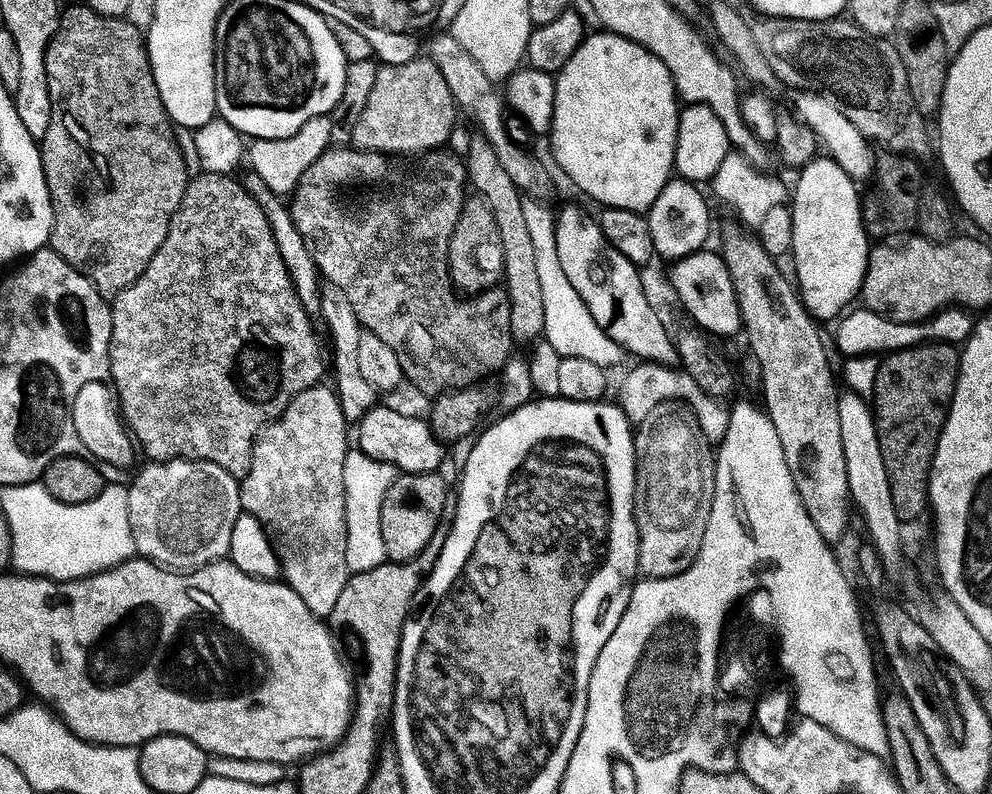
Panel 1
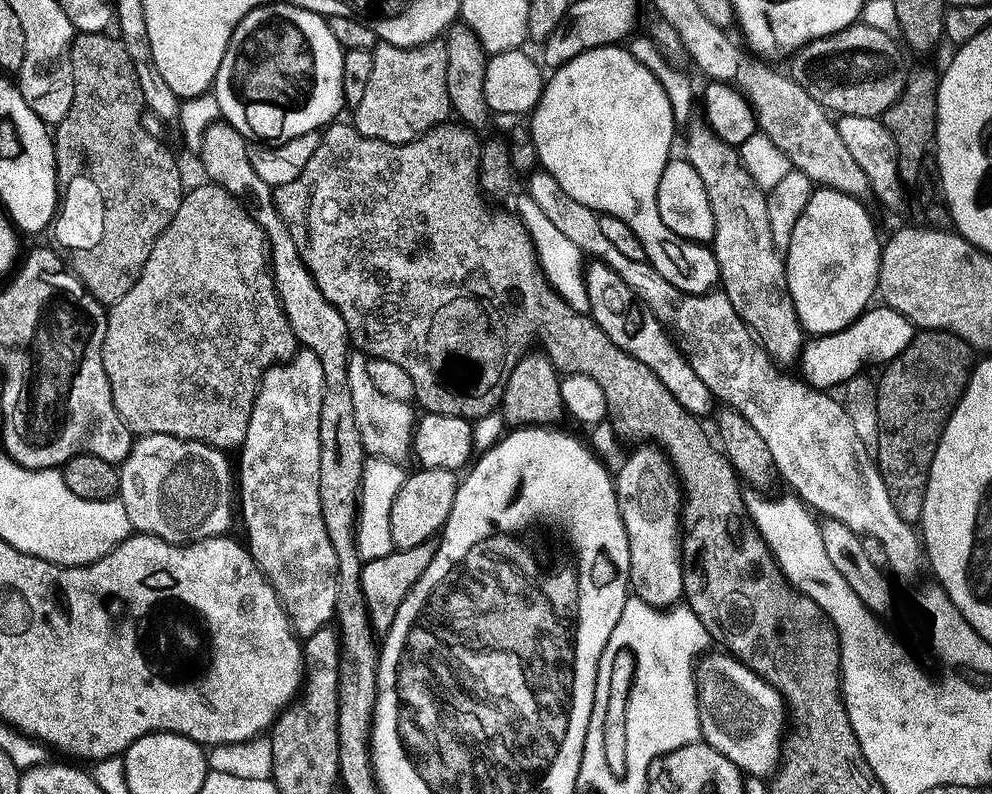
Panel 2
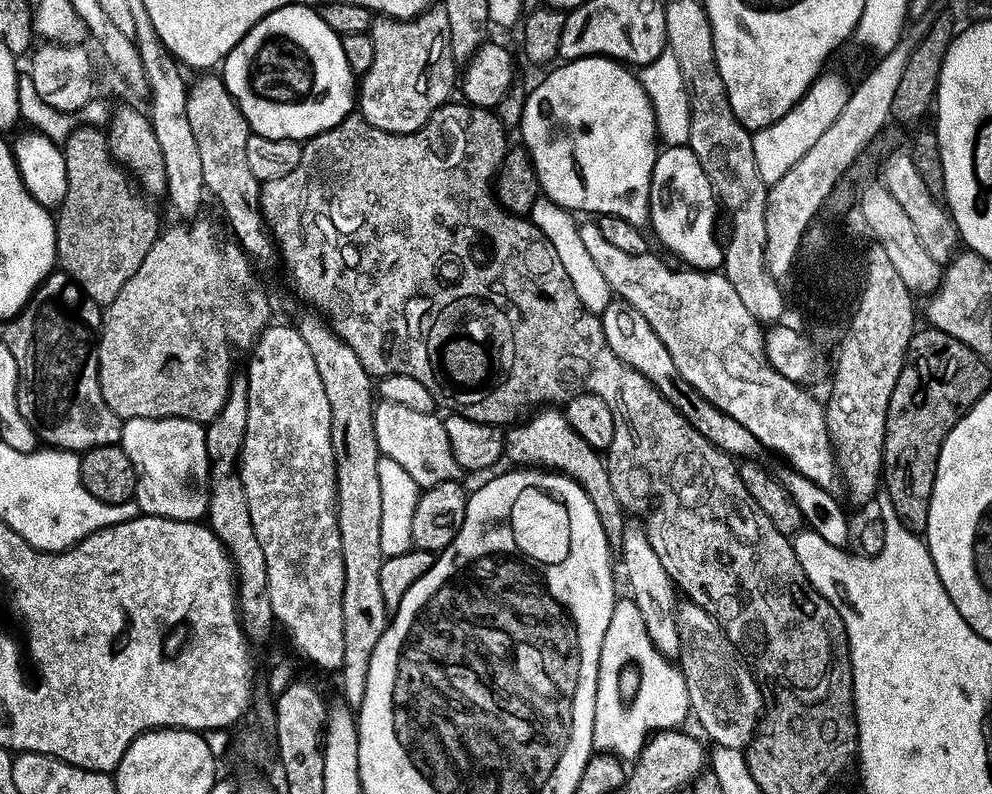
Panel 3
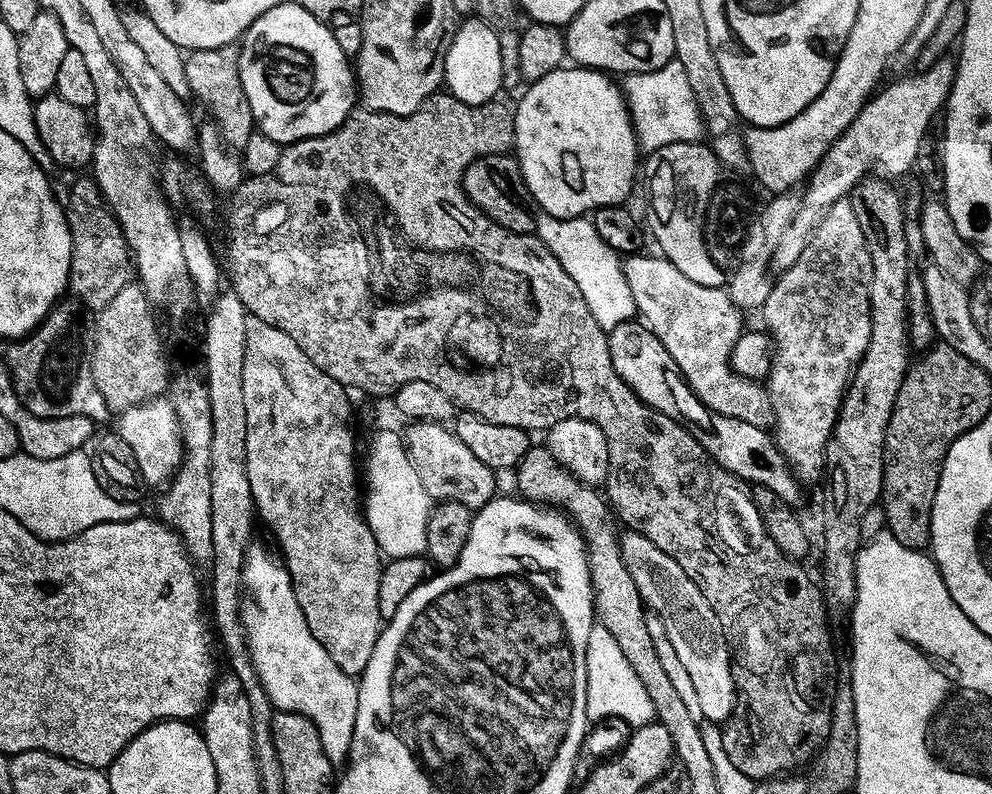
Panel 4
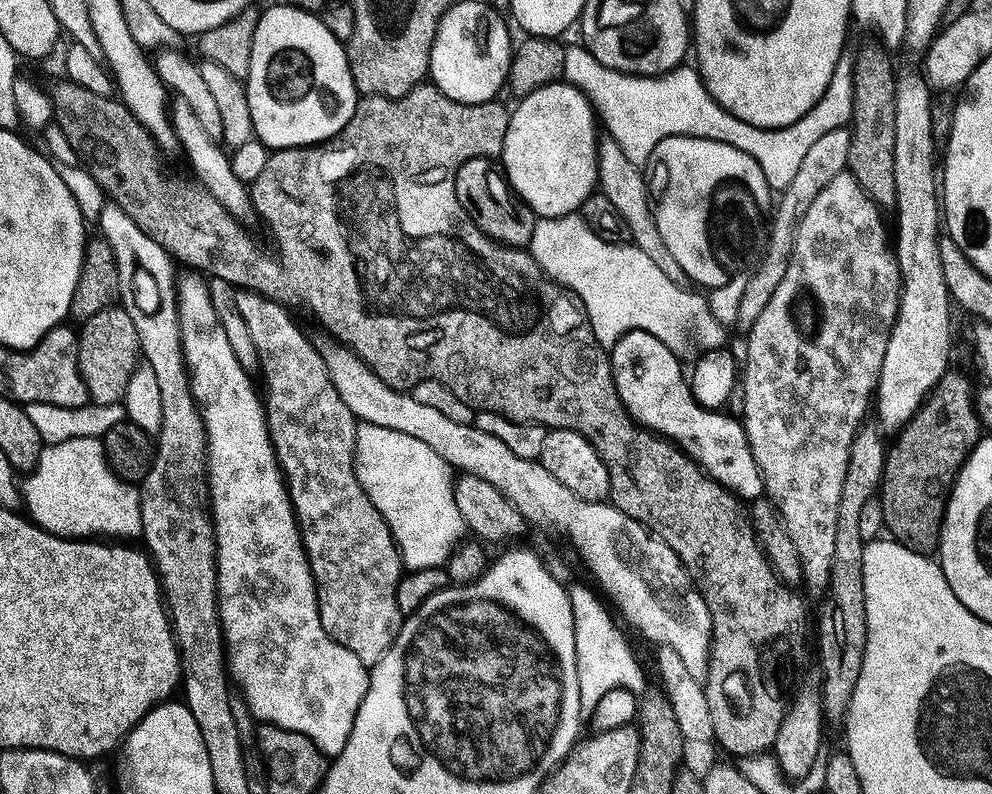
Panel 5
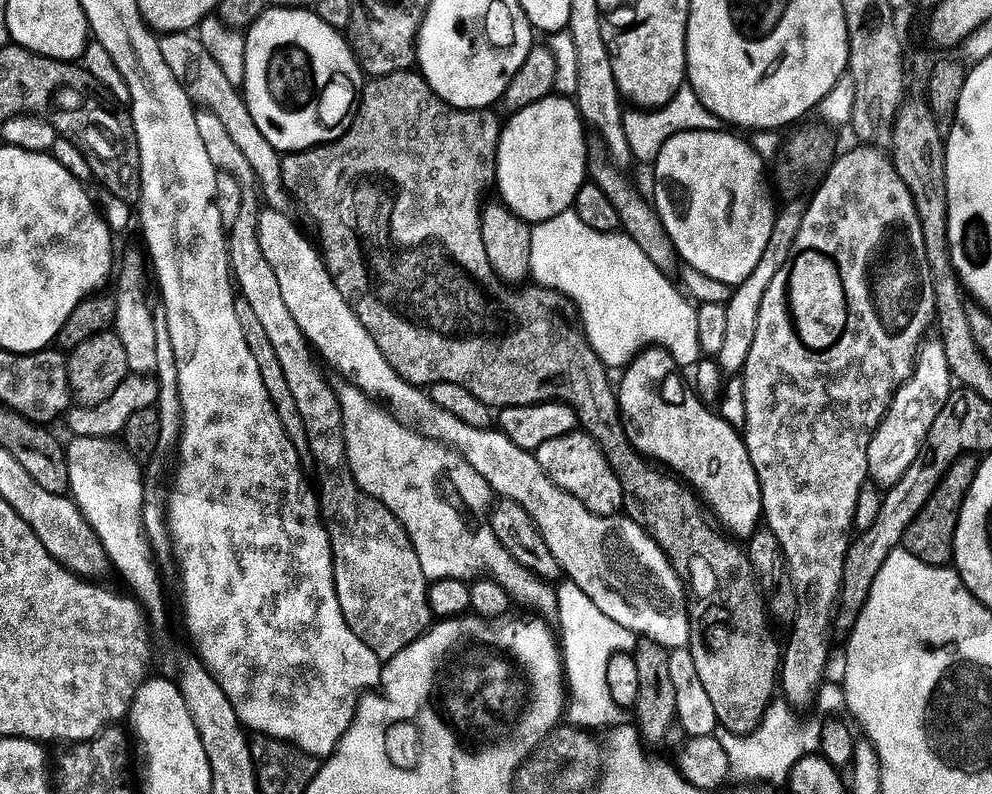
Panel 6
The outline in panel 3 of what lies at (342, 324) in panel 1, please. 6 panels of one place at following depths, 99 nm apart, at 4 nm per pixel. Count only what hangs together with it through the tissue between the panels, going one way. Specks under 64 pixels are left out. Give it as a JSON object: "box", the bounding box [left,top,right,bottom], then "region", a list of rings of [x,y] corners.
{"box":[374,402,462,490],"region":[[[380,402],[376,405],[374,434],[378,434],[381,457],[398,462],[398,466],[414,478],[421,490],[461,479],[462,469],[454,458],[448,431],[444,429],[444,420],[439,415],[417,414],[415,410],[406,410],[406,406]]]}

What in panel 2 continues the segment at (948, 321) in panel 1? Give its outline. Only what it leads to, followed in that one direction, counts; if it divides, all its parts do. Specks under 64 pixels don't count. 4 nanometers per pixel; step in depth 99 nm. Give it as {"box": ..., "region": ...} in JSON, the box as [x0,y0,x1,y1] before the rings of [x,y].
{"box":[801,306,918,391],"region":[[[887,306],[868,309],[855,323],[834,335],[815,337],[801,353],[803,379],[816,391],[833,391],[861,375],[868,364],[892,363],[913,344],[918,331],[908,318]]]}

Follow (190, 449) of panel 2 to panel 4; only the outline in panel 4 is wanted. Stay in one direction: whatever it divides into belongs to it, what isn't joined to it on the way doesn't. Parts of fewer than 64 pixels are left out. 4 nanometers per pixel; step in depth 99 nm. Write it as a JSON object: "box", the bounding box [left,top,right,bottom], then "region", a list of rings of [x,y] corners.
{"box":[118,398,184,489],"region":[[[161,398],[134,406],[122,413],[119,420],[118,434],[130,445],[130,450],[134,450],[134,458],[138,458],[145,485],[149,489],[163,489],[171,484],[173,476],[184,460],[184,439],[171,399]]]}

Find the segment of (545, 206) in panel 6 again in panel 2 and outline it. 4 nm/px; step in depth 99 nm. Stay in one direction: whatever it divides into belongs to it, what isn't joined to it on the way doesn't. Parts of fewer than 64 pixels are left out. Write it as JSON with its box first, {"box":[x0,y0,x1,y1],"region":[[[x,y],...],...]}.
{"box":[530,46,721,296],"region":[[[624,46],[599,48],[574,58],[564,68],[551,73],[540,105],[530,116],[530,134],[534,138],[534,146],[538,146],[540,168],[558,178],[558,186],[562,186],[574,202],[582,202],[582,206],[598,214],[622,218],[622,222],[638,234],[638,242],[642,242],[648,255],[647,263],[658,270],[670,286],[691,296],[706,296],[721,287],[715,251],[694,240],[681,240],[674,230],[665,226],[658,210],[658,186],[674,156],[672,143],[676,140],[678,121],[670,106],[670,98],[655,72],[626,49]]]}

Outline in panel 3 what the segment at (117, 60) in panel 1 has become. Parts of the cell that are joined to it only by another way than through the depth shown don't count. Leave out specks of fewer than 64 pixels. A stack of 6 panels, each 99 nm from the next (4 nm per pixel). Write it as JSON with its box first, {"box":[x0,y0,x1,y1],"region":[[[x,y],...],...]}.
{"box":[56,127,162,306],"region":[[[78,127],[63,145],[62,151],[68,175],[68,193],[58,209],[56,220],[58,264],[86,296],[96,304],[107,306],[118,298],[118,294],[122,294],[122,286],[126,286],[126,282],[138,274],[142,262],[146,262],[146,254],[150,254],[162,231],[160,218],[143,200],[145,197],[134,187],[128,173],[117,164],[108,148],[107,135],[99,127]]]}

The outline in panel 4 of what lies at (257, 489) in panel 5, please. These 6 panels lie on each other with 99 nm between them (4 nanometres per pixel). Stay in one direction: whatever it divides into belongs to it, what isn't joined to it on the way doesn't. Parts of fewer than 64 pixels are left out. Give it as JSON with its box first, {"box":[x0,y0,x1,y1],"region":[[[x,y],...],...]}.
{"box":[243,546,359,766],"region":[[[252,546],[245,558],[243,591],[256,609],[243,617],[252,661],[273,709],[304,715],[321,732],[322,746],[335,766],[344,766],[352,754],[358,722],[359,683],[331,660],[331,654],[314,638],[298,606],[288,567],[275,551]]]}

